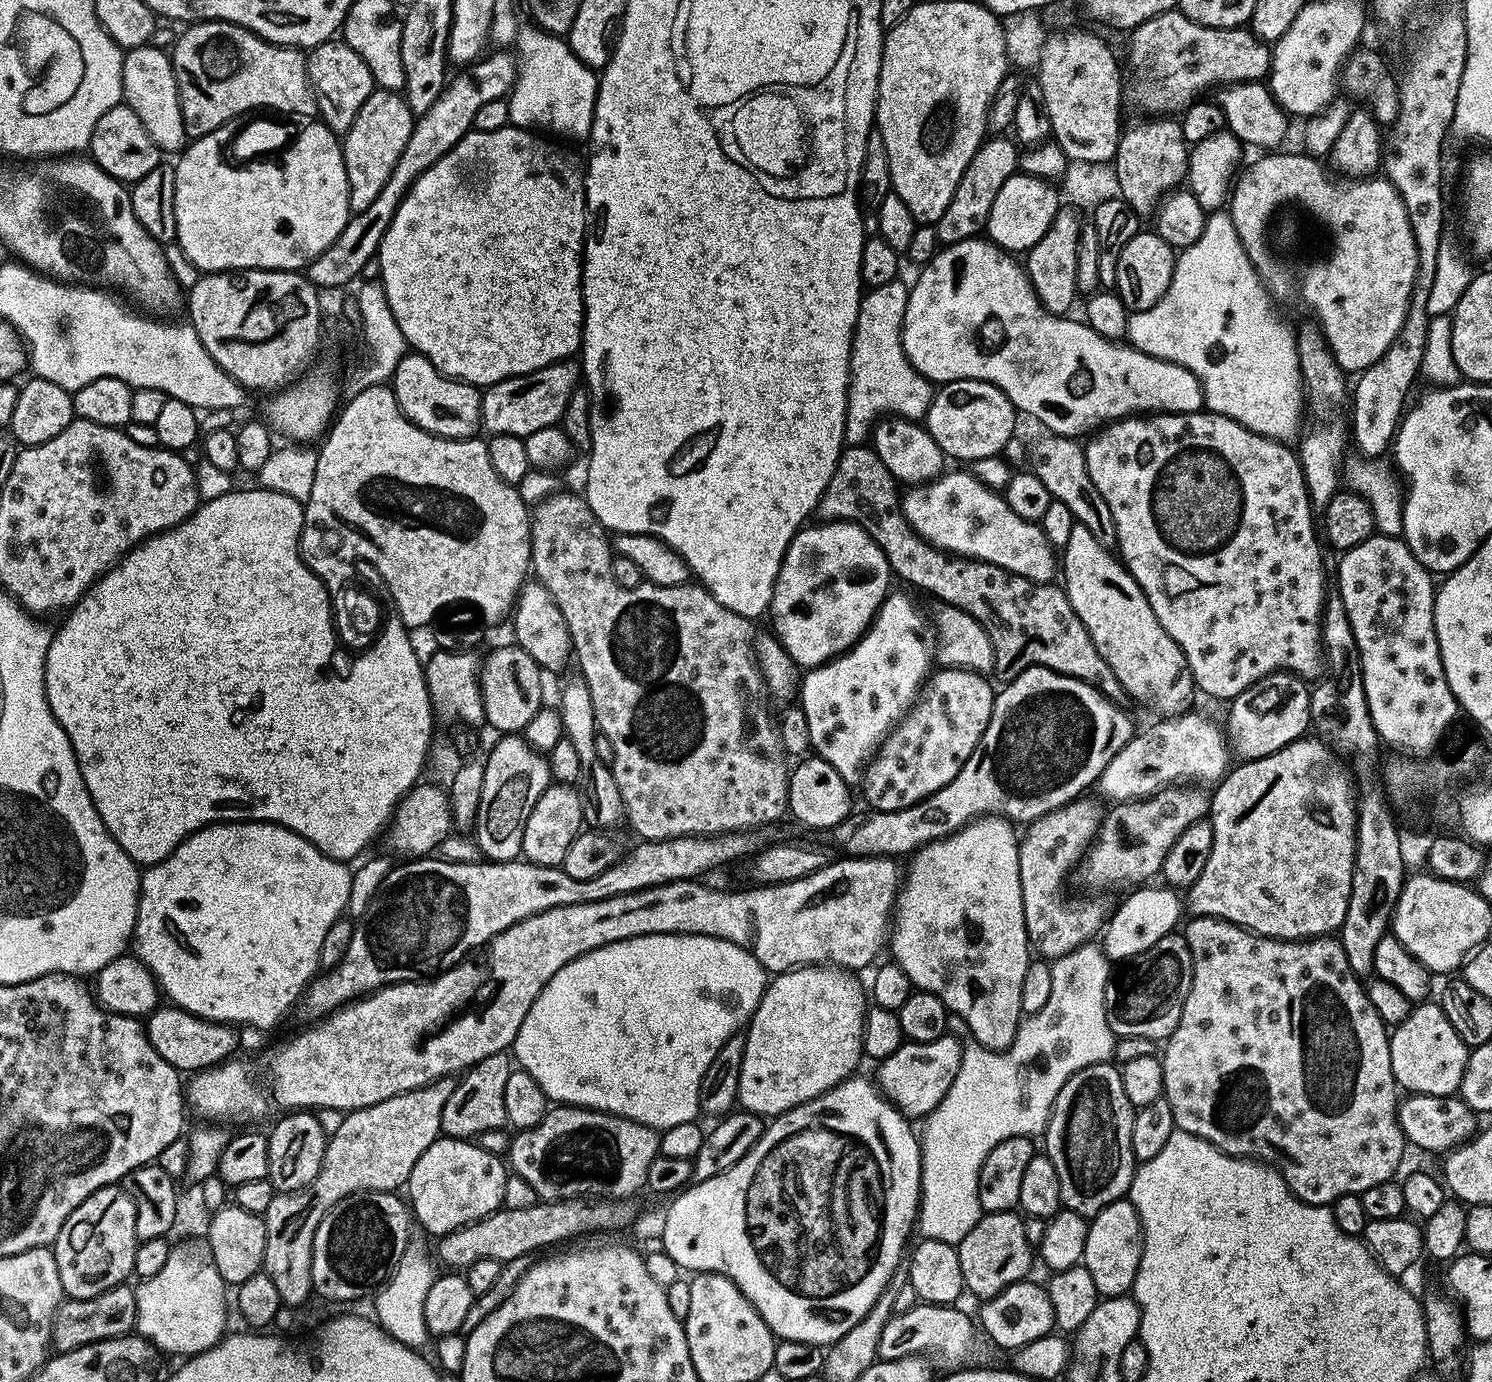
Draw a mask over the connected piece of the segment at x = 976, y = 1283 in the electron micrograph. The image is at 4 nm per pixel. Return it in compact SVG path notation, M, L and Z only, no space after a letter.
M1016 1210L984 1212L974 1226L974 1230L970 1230L970 1234L966 1234L966 1238L962 1238L962 1242L956 1245L956 1253L958 1254L958 1263L962 1266L965 1289L969 1293L973 1292L974 1295L980 1296L981 1301L989 1300L991 1296L997 1296L999 1292L1006 1290L1006 1286L1025 1279L1031 1273L1028 1271L1032 1268L1032 1256L1034 1260L1034 1246L1030 1242L1026 1242L1024 1221L1021 1213Z

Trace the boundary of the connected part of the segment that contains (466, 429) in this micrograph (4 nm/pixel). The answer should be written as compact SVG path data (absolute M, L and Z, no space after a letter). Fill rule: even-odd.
M403 356L393 372L390 387L404 417L414 421L422 430L433 432L435 436L445 436L447 440L471 440L481 431L481 389L475 384L442 375L424 356Z

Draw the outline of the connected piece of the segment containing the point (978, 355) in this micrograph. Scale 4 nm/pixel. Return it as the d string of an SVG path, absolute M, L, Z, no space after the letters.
M973 238L971 240L959 240L957 244L941 247L930 263L919 269L920 277L916 285L911 285L906 302L906 314L904 315L904 329L902 330L902 346L906 350L906 358L927 380L937 385L948 384L952 380L981 380L998 386L1010 398L1010 402L1016 407L1017 413L1033 416L1040 424L1045 424L1052 434L1057 437L1080 438L1083 432L1091 433L1101 426L1114 420L1131 418L1137 414L1179 414L1181 412L1198 412L1204 408L1204 391L1194 374L1174 362L1166 362L1162 358L1148 356L1139 352L1127 342L1113 343L1102 334L1092 331L1084 322L1068 320L1067 315L1055 316L1053 312L1040 305L1040 299L1036 291L1032 289L1032 283L1028 281L1028 273L1024 271L1021 261L1015 255L1009 254L1003 248L993 244L987 238Z

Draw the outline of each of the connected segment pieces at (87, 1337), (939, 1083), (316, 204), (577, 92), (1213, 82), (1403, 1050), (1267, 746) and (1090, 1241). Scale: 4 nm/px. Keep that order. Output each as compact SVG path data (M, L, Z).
M127 1283L114 1286L94 1298L65 1299L58 1306L52 1323L52 1348L57 1353L69 1352L78 1350L78 1346L127 1336L136 1327L137 1310L136 1289Z
M945 1033L942 1038L928 1043L905 1041L892 1055L888 1055L878 1065L877 1085L888 1100L910 1120L927 1117L934 1111L938 1102L946 1096L946 1091L953 1085L963 1056L963 1043Z
M230 123L193 139L183 149L181 160L174 164L175 243L180 244L185 258L200 268L196 270L204 274L241 268L300 270L342 234L350 217L344 149L337 133L331 132L327 124L315 123L299 129L300 140L296 140L296 148L292 148L284 160L276 164L256 164L256 168L244 168L244 172L224 168L220 160L220 148L230 135Z
M524 26L519 29L514 43L515 51L518 53L518 77L515 81L515 87L512 88L507 97L510 106L509 125L513 128L539 130L544 134L557 132L560 136L587 137L592 131L592 119L596 109L597 73L593 69L587 68L572 53L572 48L568 45L567 39L552 36L535 26L527 27Z
M1173 10L1166 14L1158 14L1138 27L1131 29L1132 41L1128 44L1128 64L1132 67L1132 81L1126 84L1126 92L1141 108L1144 114L1180 114L1189 104L1197 99L1199 92L1207 88L1213 90L1229 84L1260 82L1268 75L1272 67L1272 53L1269 45L1260 40L1247 27L1211 28L1198 26L1186 14Z
M1420 1002L1409 1011L1401 1024L1391 1029L1390 1062L1397 1085L1408 1094L1451 1096L1459 1093L1468 1065L1469 1047L1458 1038L1439 1003Z
M1271 672L1266 678L1254 682L1230 702L1226 735L1241 761L1257 760L1282 750L1290 742L1299 740L1309 731L1311 720L1311 694L1305 677L1295 672Z
M1125 1198L1110 1202L1110 1206L1091 1217L1082 1263L1086 1270L1090 1270L1090 1278L1094 1278L1094 1286L1098 1286L1098 1294L1102 1298L1127 1296L1131 1293L1132 1283L1138 1274L1143 1245L1144 1231L1138 1218L1138 1210L1131 1200Z

